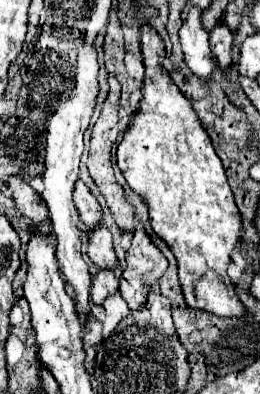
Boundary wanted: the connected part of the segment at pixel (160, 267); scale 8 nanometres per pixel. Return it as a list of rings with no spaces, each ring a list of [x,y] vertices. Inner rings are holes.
[[[136,224],[132,246],[126,252],[126,268],[120,276],[120,296],[126,300],[130,310],[144,308],[152,284],[166,272],[168,260],[152,244],[142,224]]]

